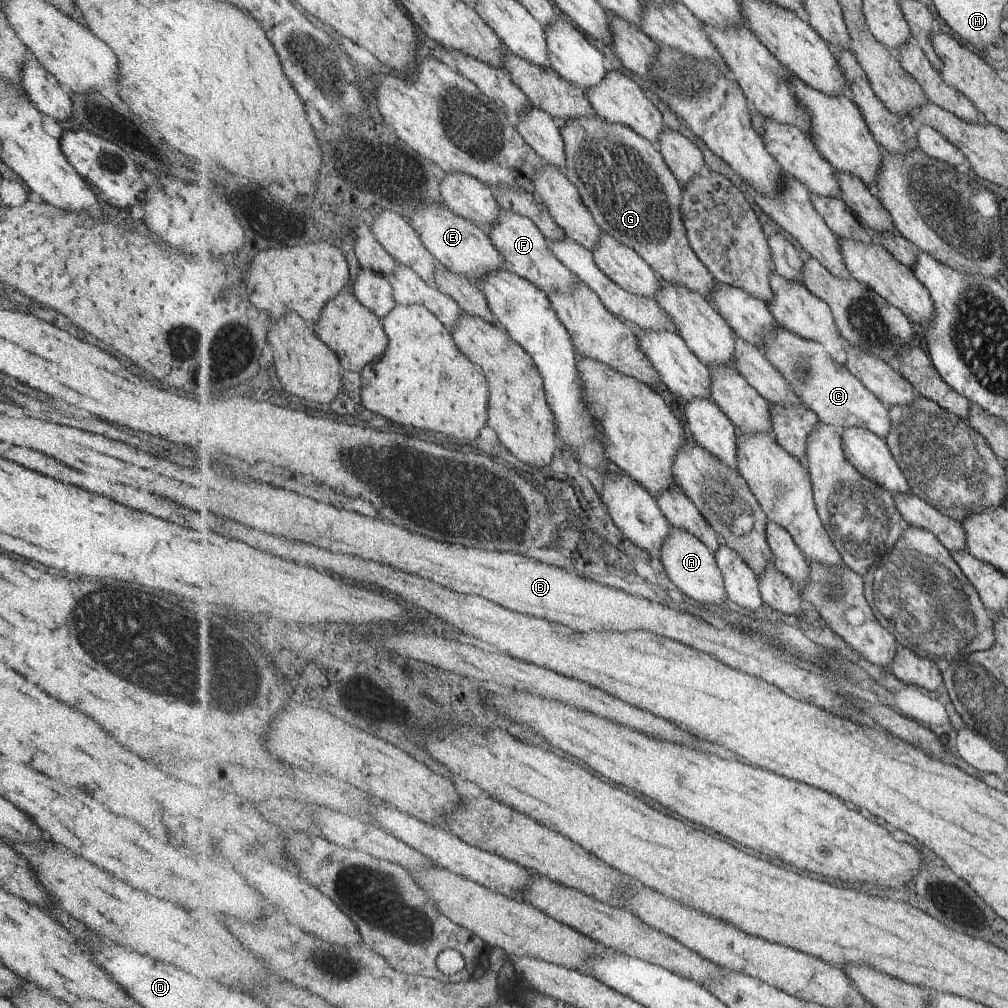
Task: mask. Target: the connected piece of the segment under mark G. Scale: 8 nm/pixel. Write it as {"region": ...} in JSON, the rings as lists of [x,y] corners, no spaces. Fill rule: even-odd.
{"region":[[[601,116],[569,119],[559,123],[566,146],[567,176],[581,193],[583,202],[595,217],[603,231],[614,236],[619,242],[634,248],[657,272],[676,285],[699,291],[713,301],[716,282],[712,272],[698,257],[691,246],[688,230],[682,213],[683,184],[674,175],[658,146],[637,134],[630,126],[610,123]]]}

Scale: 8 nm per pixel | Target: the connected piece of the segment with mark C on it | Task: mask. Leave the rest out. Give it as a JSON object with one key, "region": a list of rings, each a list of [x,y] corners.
{"region":[[[777,326],[777,330],[764,338],[767,358],[778,368],[800,396],[802,403],[813,409],[821,422],[843,429],[867,427],[881,438],[887,439],[893,429],[893,411],[855,376],[845,362],[841,362],[822,342],[805,338]]]}

